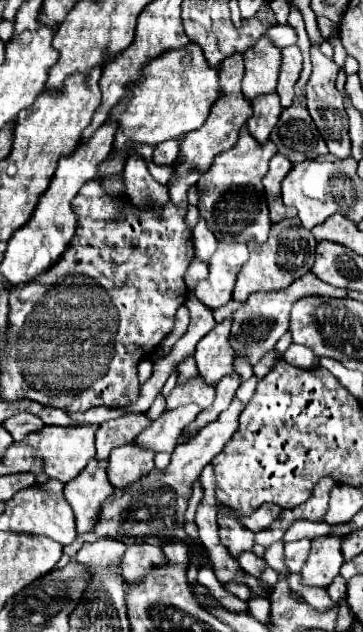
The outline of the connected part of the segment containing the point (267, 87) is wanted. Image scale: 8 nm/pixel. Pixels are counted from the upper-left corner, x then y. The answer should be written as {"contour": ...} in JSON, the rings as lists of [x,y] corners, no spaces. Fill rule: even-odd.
{"contour":[[[262,35],[246,53],[246,73],[242,79],[242,91],[248,99],[270,93],[276,89],[278,73],[282,65],[282,49],[274,47],[270,37]]]}

